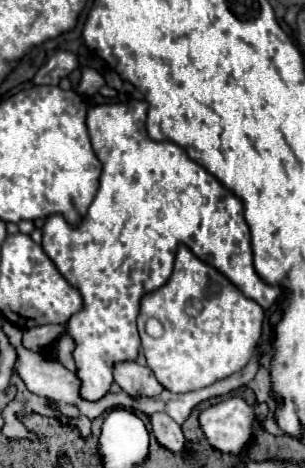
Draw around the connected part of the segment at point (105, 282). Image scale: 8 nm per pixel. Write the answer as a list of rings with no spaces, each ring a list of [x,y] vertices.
[[[131,100],[127,103],[103,103],[103,105],[91,105],[87,111],[87,127],[89,127],[89,135],[91,135],[91,143],[93,149],[99,157],[99,161],[103,163],[103,173],[99,177],[99,189],[93,197],[93,203],[89,205],[87,217],[83,219],[83,223],[73,229],[69,223],[65,223],[65,219],[61,215],[53,215],[49,217],[49,221],[45,221],[43,225],[43,251],[45,255],[55,263],[55,267],[59,269],[59,273],[67,279],[67,283],[71,283],[75,289],[79,289],[81,297],[83,297],[83,307],[71,315],[71,319],[63,325],[67,337],[71,337],[75,341],[75,349],[73,349],[73,359],[75,359],[75,375],[79,377],[81,385],[79,385],[79,397],[87,399],[87,401],[99,401],[103,399],[103,395],[109,393],[111,385],[113,385],[113,375],[111,375],[111,363],[123,363],[123,361],[135,361],[141,349],[141,339],[137,333],[137,315],[139,315],[139,303],[143,299],[143,295],[149,295],[151,291],[157,291],[159,287],[163,287],[163,283],[167,283],[167,279],[171,277],[171,265],[177,253],[179,245],[187,245],[189,249],[199,249],[199,255],[203,255],[203,259],[207,259],[209,263],[217,263],[219,271],[231,281],[235,283],[247,297],[251,297],[253,301],[257,301],[263,309],[271,309],[281,293],[279,287],[267,285],[255,271],[253,267],[253,251],[251,251],[251,239],[249,239],[249,227],[245,223],[243,217],[243,205],[241,201],[231,193],[225,191],[225,187],[201,165],[197,165],[193,159],[189,159],[189,155],[185,153],[183,147],[179,147],[173,141],[153,141],[147,131],[145,131],[145,119],[147,119],[147,103],[145,101]]]

